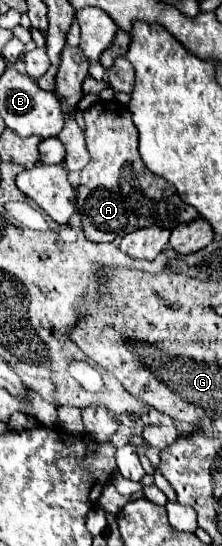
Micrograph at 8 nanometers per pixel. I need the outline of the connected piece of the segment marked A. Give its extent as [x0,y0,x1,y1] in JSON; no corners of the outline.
[78,101,200,243]

